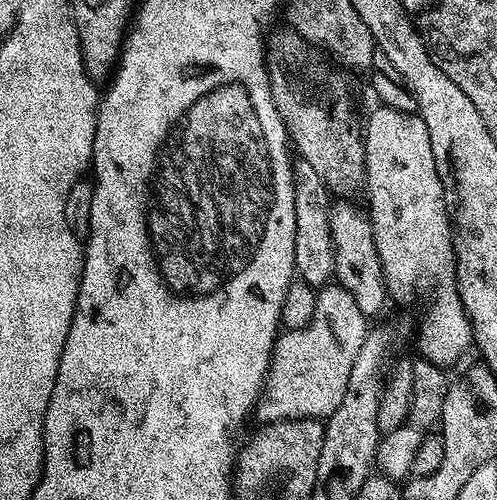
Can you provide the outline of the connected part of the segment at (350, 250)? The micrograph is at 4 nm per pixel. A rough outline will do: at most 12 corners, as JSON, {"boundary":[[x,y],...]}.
{"boundary":[[350,200],[328,214],[335,280],[376,313],[386,286],[371,220]]}

